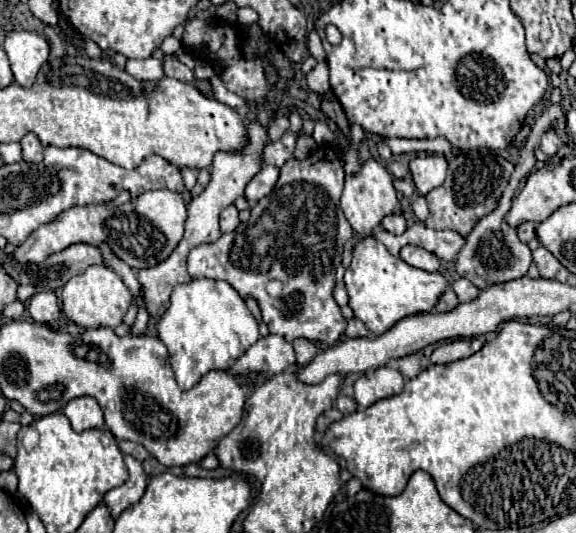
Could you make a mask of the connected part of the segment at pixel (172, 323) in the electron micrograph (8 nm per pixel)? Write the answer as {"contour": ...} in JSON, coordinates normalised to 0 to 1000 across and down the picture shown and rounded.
{"contour":[[[332,525],[328,533],[307,533],[297,552],[297,574],[290,578],[286,593],[276,597],[273,619],[276,619],[276,638],[293,657],[307,720],[318,732],[335,728],[363,694],[401,690],[408,675],[422,668],[429,653],[450,638],[450,604],[432,585],[425,563],[401,540],[401,533],[380,525]]]}

